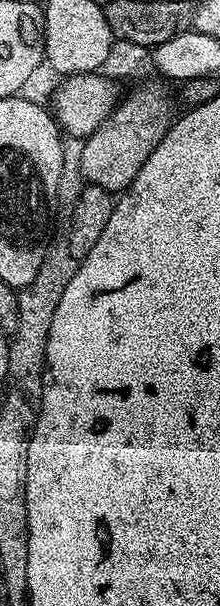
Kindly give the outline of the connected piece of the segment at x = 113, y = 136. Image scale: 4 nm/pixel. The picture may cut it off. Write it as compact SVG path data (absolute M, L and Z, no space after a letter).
M138 86L130 95L123 97L115 108L92 132L83 144L80 159L85 181L111 192L124 192L136 180L136 172L144 168L144 160L152 156L156 144L164 140L170 130L170 98L158 86Z

